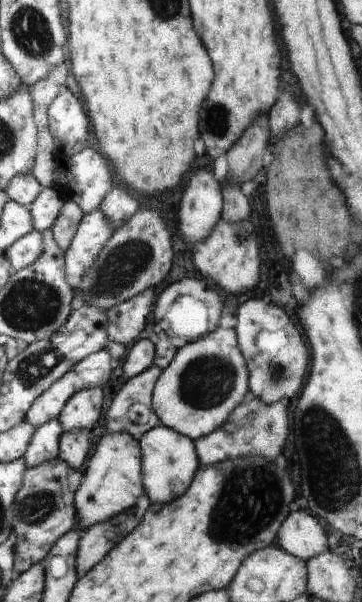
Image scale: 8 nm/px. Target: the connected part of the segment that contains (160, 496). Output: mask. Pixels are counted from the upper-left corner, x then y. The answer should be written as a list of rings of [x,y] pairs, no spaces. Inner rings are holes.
[[[158,425],[147,431],[138,442],[142,453],[142,484],[149,501],[165,505],[187,493],[201,465],[194,440],[174,429],[167,429],[167,426]]]

